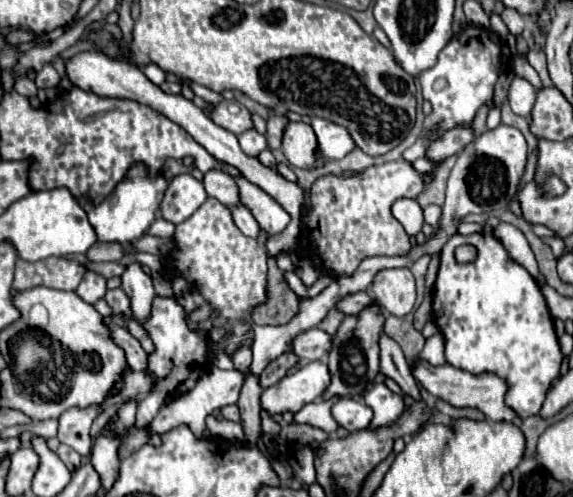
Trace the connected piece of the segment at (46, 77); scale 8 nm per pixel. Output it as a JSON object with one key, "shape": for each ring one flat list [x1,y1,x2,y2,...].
{"shape":[[51,64,43,66,35,76,35,86,37,88,53,88,57,84,59,84,59,74]]}

